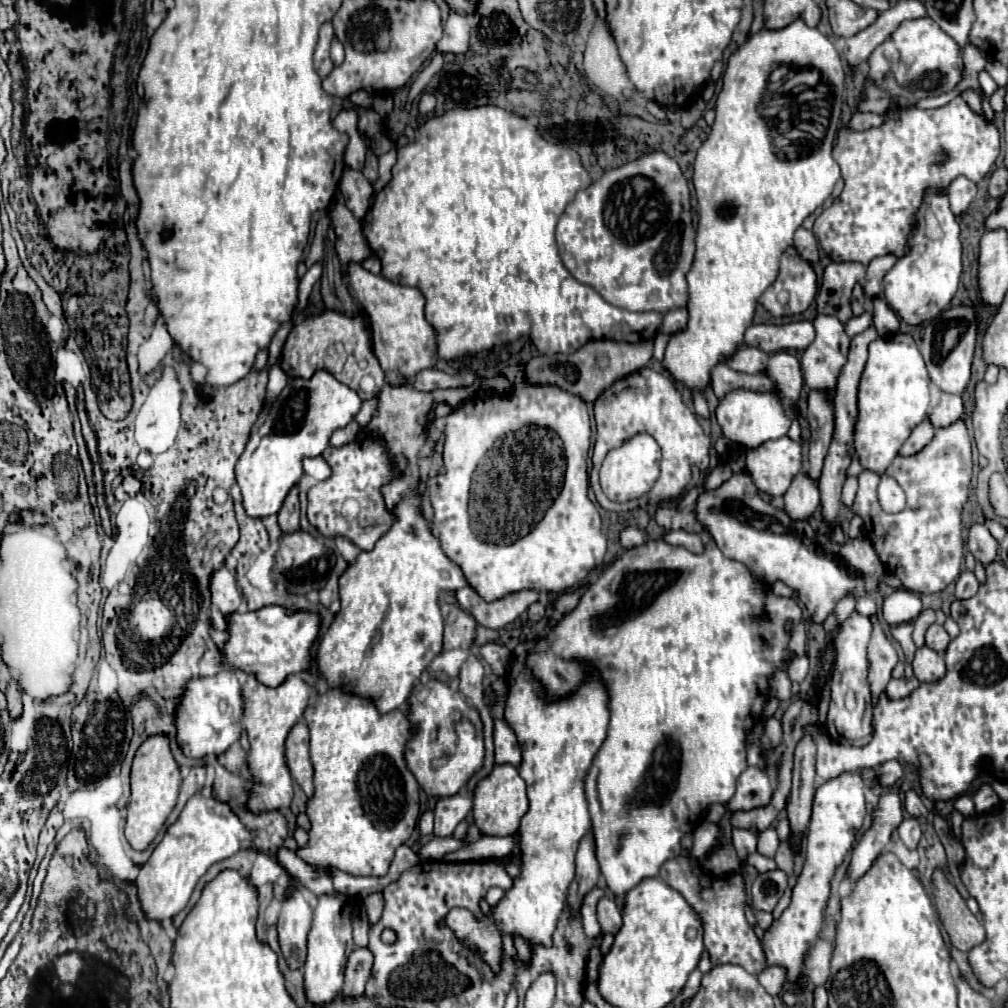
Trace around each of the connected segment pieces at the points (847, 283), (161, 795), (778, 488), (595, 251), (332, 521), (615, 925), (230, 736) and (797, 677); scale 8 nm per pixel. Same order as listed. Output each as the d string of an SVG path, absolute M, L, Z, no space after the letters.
M832 262L824 268L822 286L816 296L818 314L836 316L840 322L848 322L852 318L850 294L854 284L864 278L866 266L858 262Z
M150 736L146 742L140 744L132 762L130 788L132 788L132 796L128 802L124 832L134 850L146 850L150 842L156 838L162 824L166 822L168 814L172 812L178 798L178 790L180 790L180 768L170 754L166 736Z
M788 436L768 440L746 454L746 468L758 490L770 496L782 496L802 470L800 444Z
M650 152L650 154L646 154L646 156L642 156L634 162L624 164L622 168L604 172L600 180L590 184L586 190L578 192L578 196L566 206L566 210L560 216L558 226L556 226L556 242L558 242L558 248L560 248L560 258L562 258L564 266L568 268L568 272L578 282L592 286L610 304L624 308L624 310L630 310L630 312L654 310L654 312L660 312L660 314L666 314L666 312L676 310L676 308L684 308L686 306L686 272L690 270L696 248L694 248L694 228L692 228L692 216L690 216L690 190L688 190L688 184L684 180L676 160L670 158L664 152Z
M362 430L358 438L346 446L328 446L322 458L330 464L330 478L318 482L308 490L308 520L326 538L348 538L360 550L372 550L374 544L394 524L394 514L386 510L380 488L396 478L392 464L396 458L388 456L386 448L368 432Z
M604 896L598 902L598 922L602 926L602 932L616 934L622 926L622 912L612 896Z
M218 672L214 676L192 678L184 686L184 694L180 704L176 706L172 720L176 724L176 742L184 756L188 758L204 758L222 754L232 742L240 738L242 732L242 692L234 672Z
M802 656L802 658L794 660L794 662L788 666L786 674L788 674L788 678L790 678L792 682L802 682L802 680L806 678L806 674L808 674L808 658Z

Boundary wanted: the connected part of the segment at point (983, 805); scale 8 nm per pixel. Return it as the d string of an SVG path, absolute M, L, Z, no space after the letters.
M982 784L982 786L974 792L972 800L974 800L976 812L988 812L990 808L994 808L994 806L1000 802L1000 798L996 796L996 792L994 792L988 784Z

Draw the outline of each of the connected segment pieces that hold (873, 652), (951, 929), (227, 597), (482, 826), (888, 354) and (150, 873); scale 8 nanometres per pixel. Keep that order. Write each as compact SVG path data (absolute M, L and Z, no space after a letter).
M870 616L870 620L872 620L872 638L868 644L868 662L870 662L868 684L872 692L872 702L878 702L880 694L884 692L890 680L890 672L898 662L898 656L884 634L880 620L876 616Z
M936 868L932 874L932 892L942 926L946 928L952 946L962 952L968 952L970 948L982 944L986 938L982 924L968 910L950 876L940 868Z
M222 566L212 572L210 576L210 592L212 592L212 604L210 604L210 620L218 630L226 630L226 614L236 612L242 594L236 588L234 574Z
M512 764L496 766L484 780L476 784L472 814L474 824L482 836L512 836L518 830L520 818L526 814L526 810L528 810L526 784Z
M910 334L876 338L868 346L868 362L858 388L858 418L854 426L854 458L872 472L884 474L912 428L926 416L930 400L930 376L918 346Z
M200 794L192 796L178 820L166 830L148 862L140 868L140 874L134 882L144 916L156 922L176 916L188 904L198 880L208 872L208 868L230 858L248 844L250 832L240 824L228 804L216 802L214 798L202 798Z

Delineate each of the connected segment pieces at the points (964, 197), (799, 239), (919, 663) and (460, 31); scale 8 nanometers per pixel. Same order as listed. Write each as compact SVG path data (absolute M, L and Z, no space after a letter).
M958 176L950 182L948 186L948 192L950 192L950 208L956 216L960 216L968 204L974 200L976 196L976 184L972 180L968 180L966 176Z
M798 228L796 230L796 234L794 234L794 248L810 264L818 262L818 242L816 242L816 236L810 230L806 230L806 228Z
M922 646L914 652L914 676L920 682L936 682L944 676L944 656L934 652L928 646Z
M450 12L442 40L438 42L438 52L452 52L460 54L468 50L468 38L470 38L470 24L466 16L458 16L456 12Z

